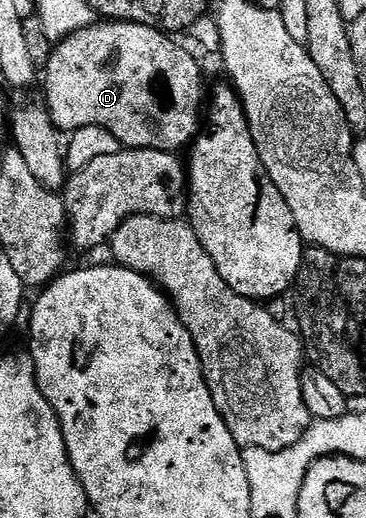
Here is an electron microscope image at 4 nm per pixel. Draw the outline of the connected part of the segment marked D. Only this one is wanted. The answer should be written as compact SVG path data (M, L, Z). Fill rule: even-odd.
M107 20L94 22L56 43L45 69L47 77L43 88L47 91L45 107L60 133L72 134L82 127L103 127L125 148L152 148L173 153L178 153L179 148L186 149L201 131L201 117L205 112L203 72L198 62L171 40L174 39L168 33L144 24Z

